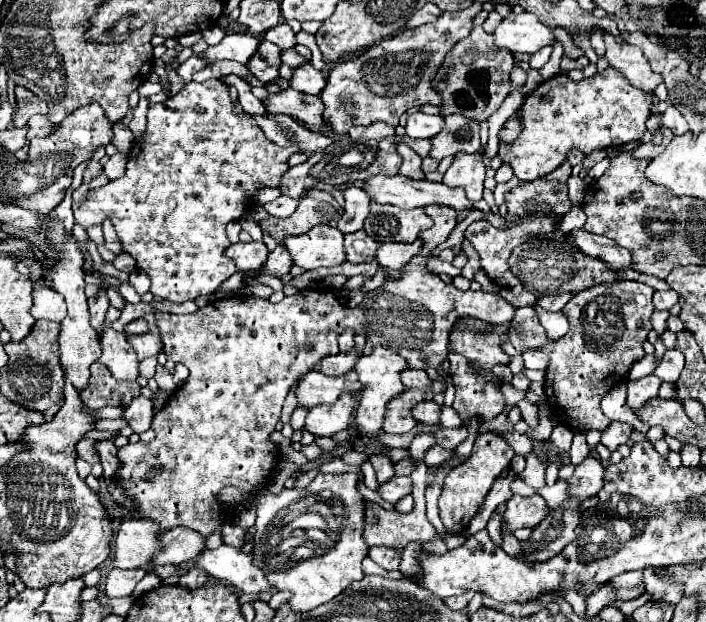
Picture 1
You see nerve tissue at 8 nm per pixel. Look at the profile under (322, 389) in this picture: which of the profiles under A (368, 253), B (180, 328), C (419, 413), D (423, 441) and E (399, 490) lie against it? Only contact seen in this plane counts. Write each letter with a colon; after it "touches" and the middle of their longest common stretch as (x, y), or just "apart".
A: apart
B: touches (305, 373)
C: apart
D: apart
E: apart

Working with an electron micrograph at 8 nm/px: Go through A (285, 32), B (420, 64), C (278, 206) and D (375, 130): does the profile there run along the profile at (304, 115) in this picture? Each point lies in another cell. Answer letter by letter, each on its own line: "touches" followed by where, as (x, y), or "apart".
A: apart
B: touches (324, 109)
C: apart
D: apart

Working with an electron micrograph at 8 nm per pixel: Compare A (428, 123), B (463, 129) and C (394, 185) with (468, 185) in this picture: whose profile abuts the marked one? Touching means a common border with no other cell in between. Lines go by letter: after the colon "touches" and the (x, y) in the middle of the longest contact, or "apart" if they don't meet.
A: apart
B: touches (465, 152)
C: touches (459, 188)

